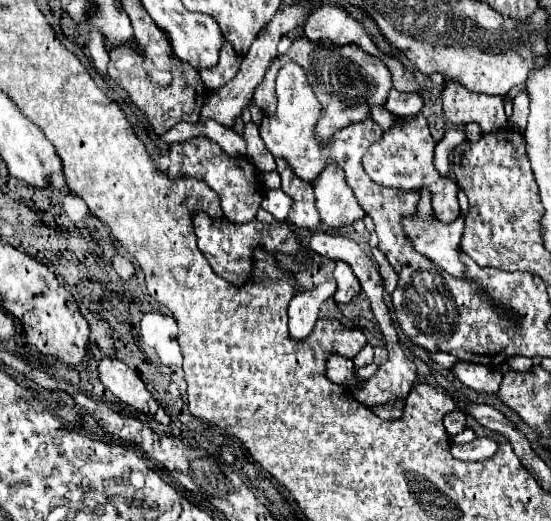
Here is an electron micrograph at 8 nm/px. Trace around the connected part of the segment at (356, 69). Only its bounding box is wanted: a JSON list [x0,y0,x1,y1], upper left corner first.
[254,38,392,142]

